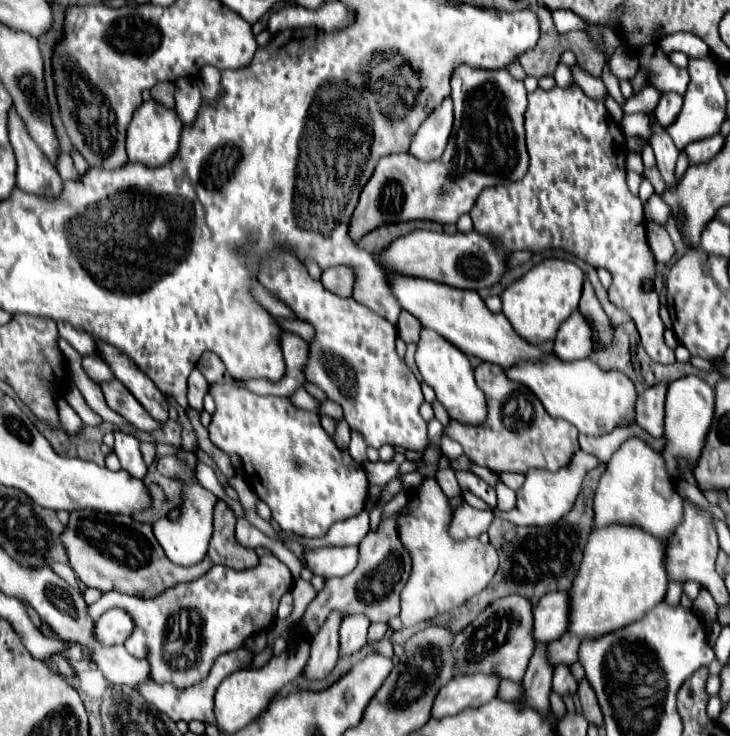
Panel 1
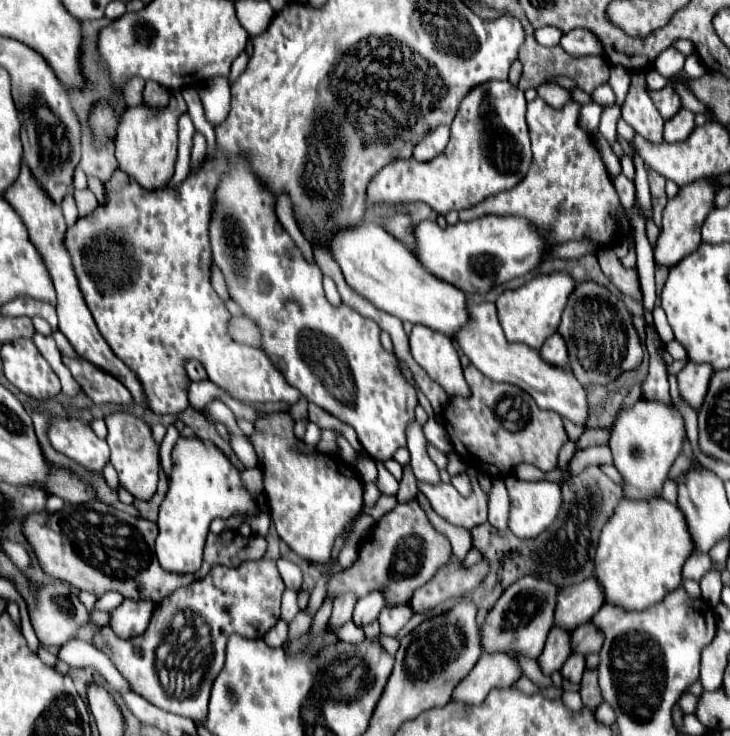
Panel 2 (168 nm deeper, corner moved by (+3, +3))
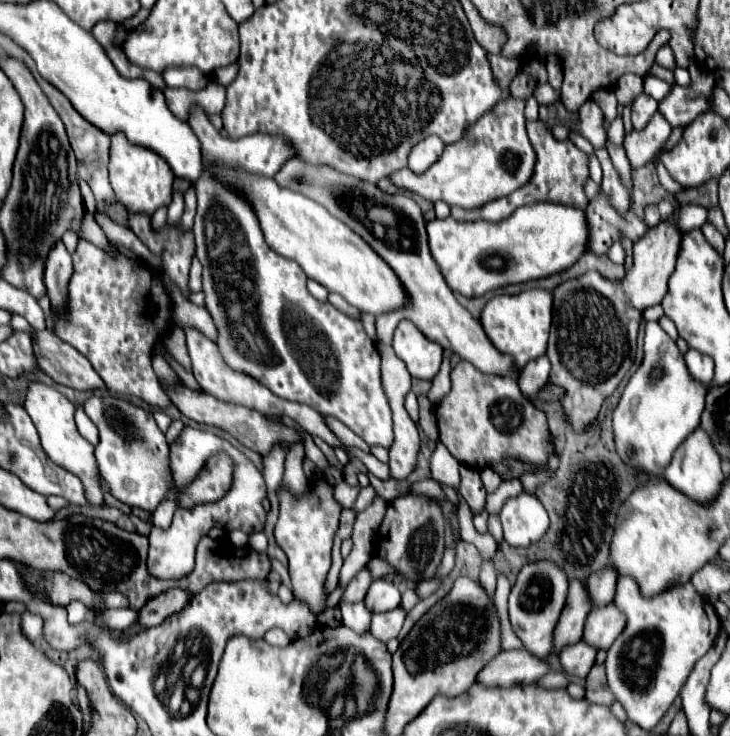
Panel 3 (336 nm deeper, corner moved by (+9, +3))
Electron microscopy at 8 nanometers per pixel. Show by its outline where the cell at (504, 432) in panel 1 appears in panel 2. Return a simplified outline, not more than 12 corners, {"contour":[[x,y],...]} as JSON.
{"contour":[[464,369],[444,411],[460,459],[506,477],[558,465],[562,417],[516,385]]}

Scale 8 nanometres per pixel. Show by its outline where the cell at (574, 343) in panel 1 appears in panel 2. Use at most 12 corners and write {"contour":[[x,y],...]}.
{"contour":[[560,333],[540,349],[544,361],[568,367],[568,349]]}

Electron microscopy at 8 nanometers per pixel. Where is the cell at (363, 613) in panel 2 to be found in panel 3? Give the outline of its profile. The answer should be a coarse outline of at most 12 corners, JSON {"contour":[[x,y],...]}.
{"contour":[[376,579],[366,593],[372,613],[400,605],[400,591]]}

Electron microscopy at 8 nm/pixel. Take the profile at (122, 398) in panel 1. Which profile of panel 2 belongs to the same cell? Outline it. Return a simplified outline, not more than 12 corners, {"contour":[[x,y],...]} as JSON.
{"contour":[[64,357],[82,391],[102,407],[132,403],[130,391],[86,359]]}

